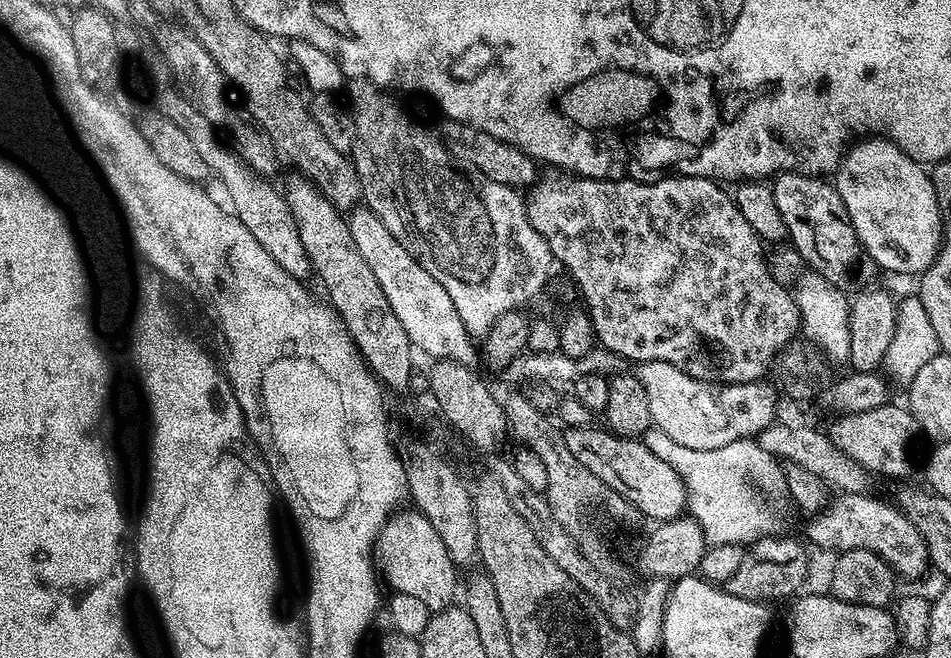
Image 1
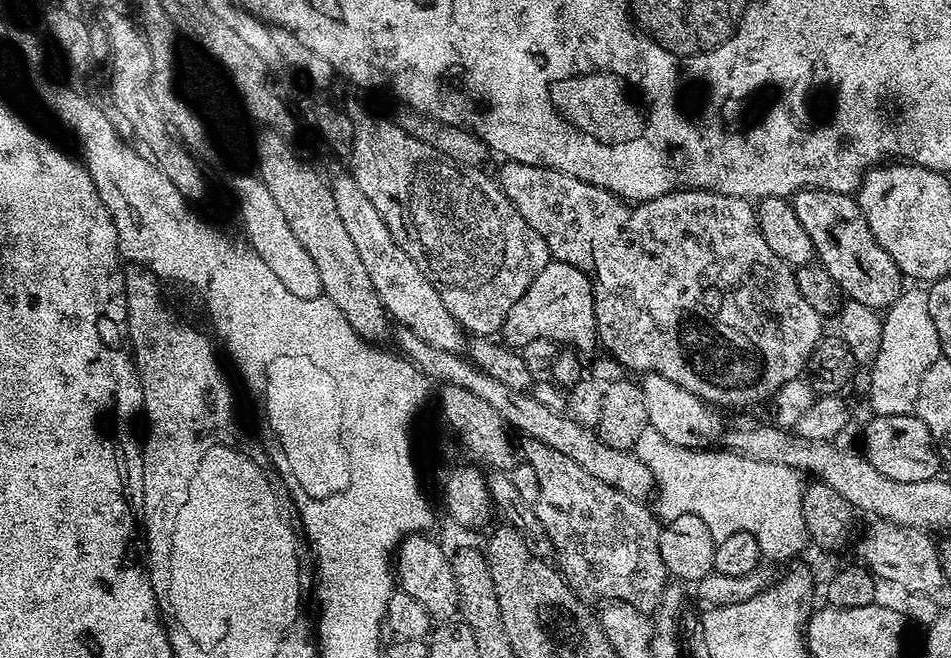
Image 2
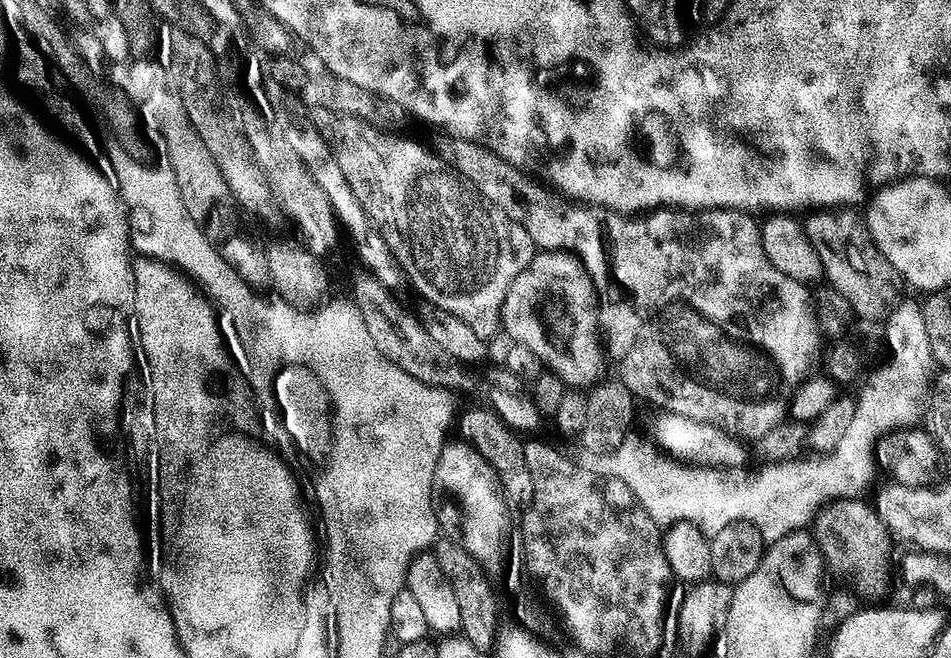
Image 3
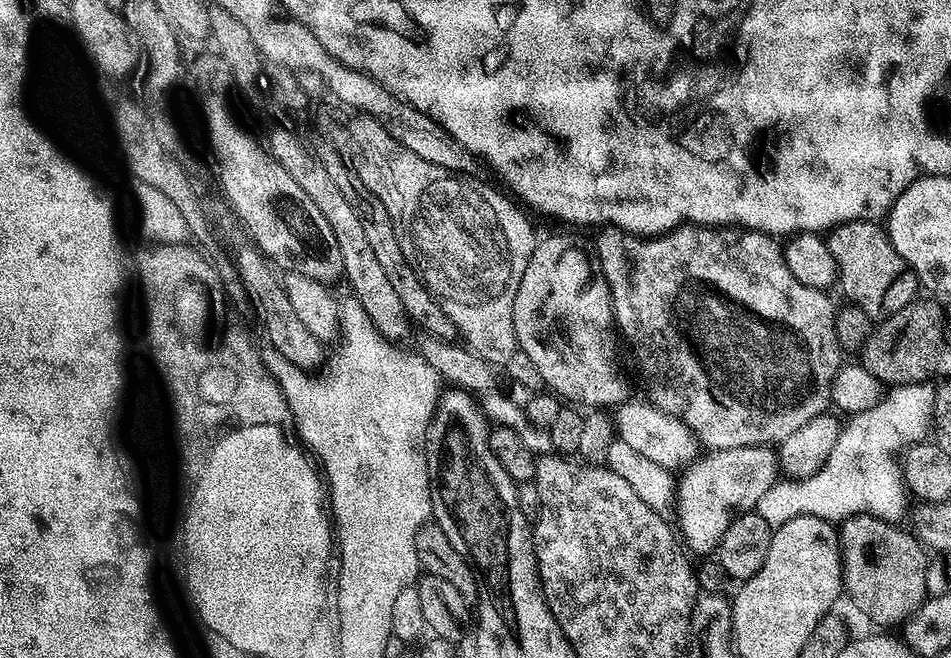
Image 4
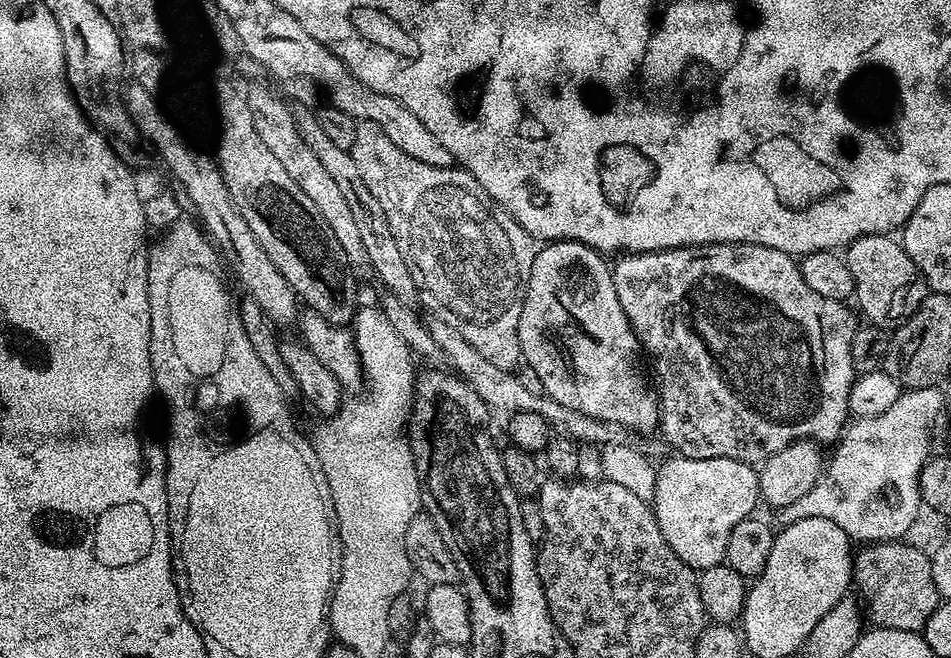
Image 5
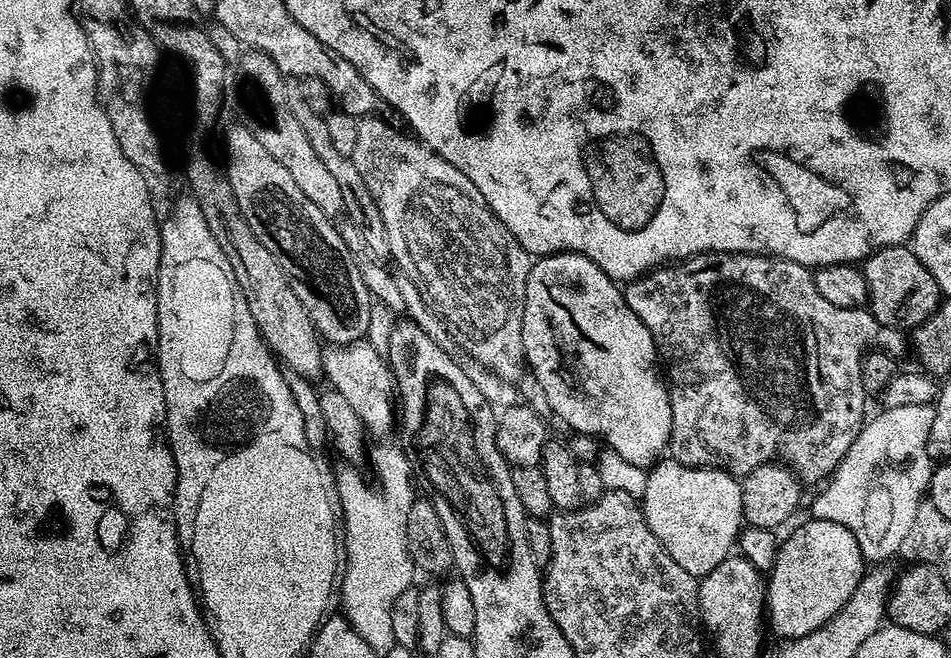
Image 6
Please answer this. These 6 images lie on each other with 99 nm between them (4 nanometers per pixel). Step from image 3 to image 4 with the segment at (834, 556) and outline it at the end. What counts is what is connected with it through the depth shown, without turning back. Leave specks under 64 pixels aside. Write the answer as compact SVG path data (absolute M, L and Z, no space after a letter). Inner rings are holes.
M849 516L839 525L840 559L844 570L843 591L852 599L852 604L868 620L876 624L903 625L928 599L926 574L930 563L925 545L916 539L907 527L899 528L899 523L880 520L876 516Z

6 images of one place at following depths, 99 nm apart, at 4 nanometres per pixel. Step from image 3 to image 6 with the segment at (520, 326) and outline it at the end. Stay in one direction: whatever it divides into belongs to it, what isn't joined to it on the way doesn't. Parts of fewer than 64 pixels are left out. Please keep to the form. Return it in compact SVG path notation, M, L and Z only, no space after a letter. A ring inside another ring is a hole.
M555 252L553 256L539 257L533 263L526 282L526 298L522 314L522 346L530 374L534 378L538 378L542 390L546 390L546 402L550 402L552 416L555 419L558 418L562 423L569 424L573 428L571 430L573 433L591 436L597 441L603 442L609 449L616 451L636 467L647 469L661 459L662 453L668 447L668 439L672 433L672 411L670 410L668 386L662 379L662 372L658 367L656 343L650 330L646 330L642 318L638 318L638 314L634 314L634 310L626 302L621 285L617 281L611 280L597 264L590 262L590 258L579 256L576 252Z

